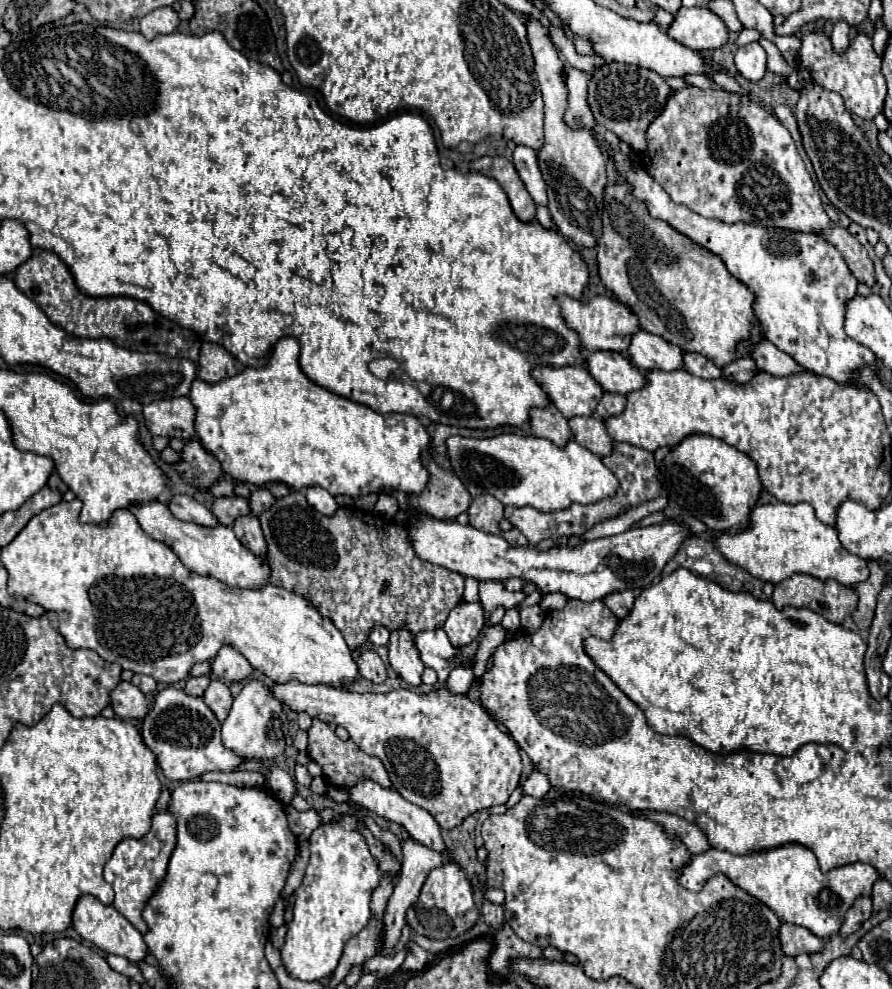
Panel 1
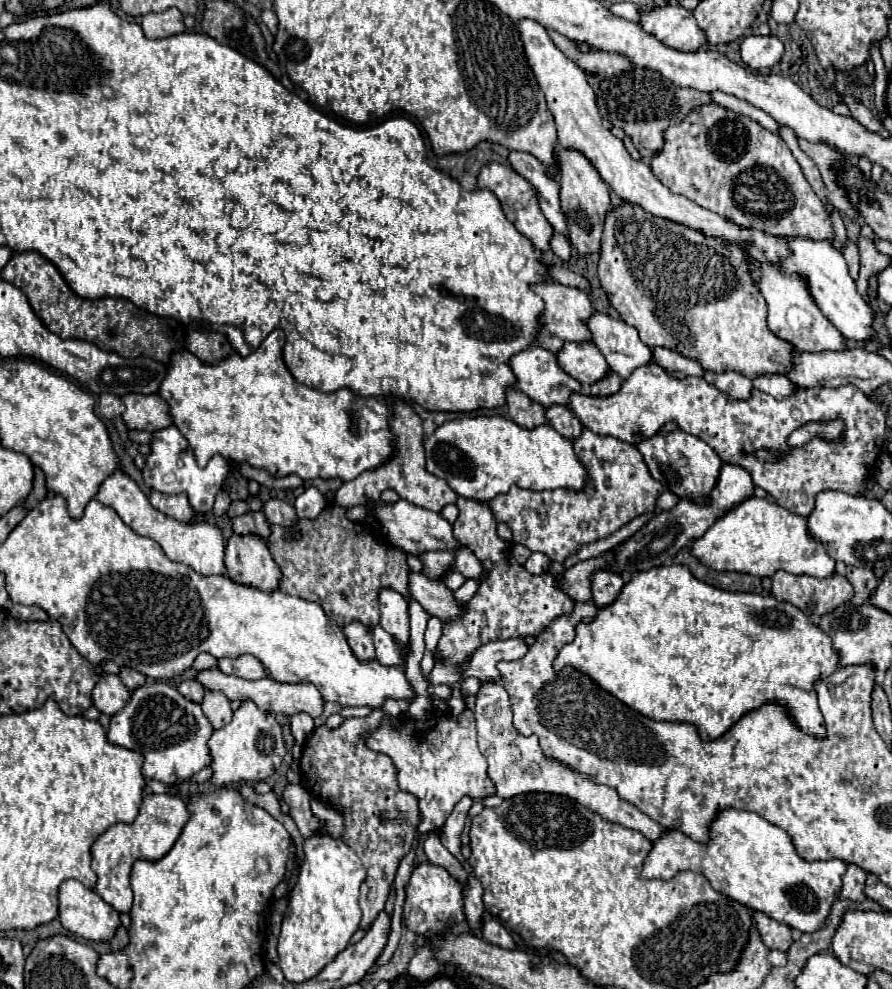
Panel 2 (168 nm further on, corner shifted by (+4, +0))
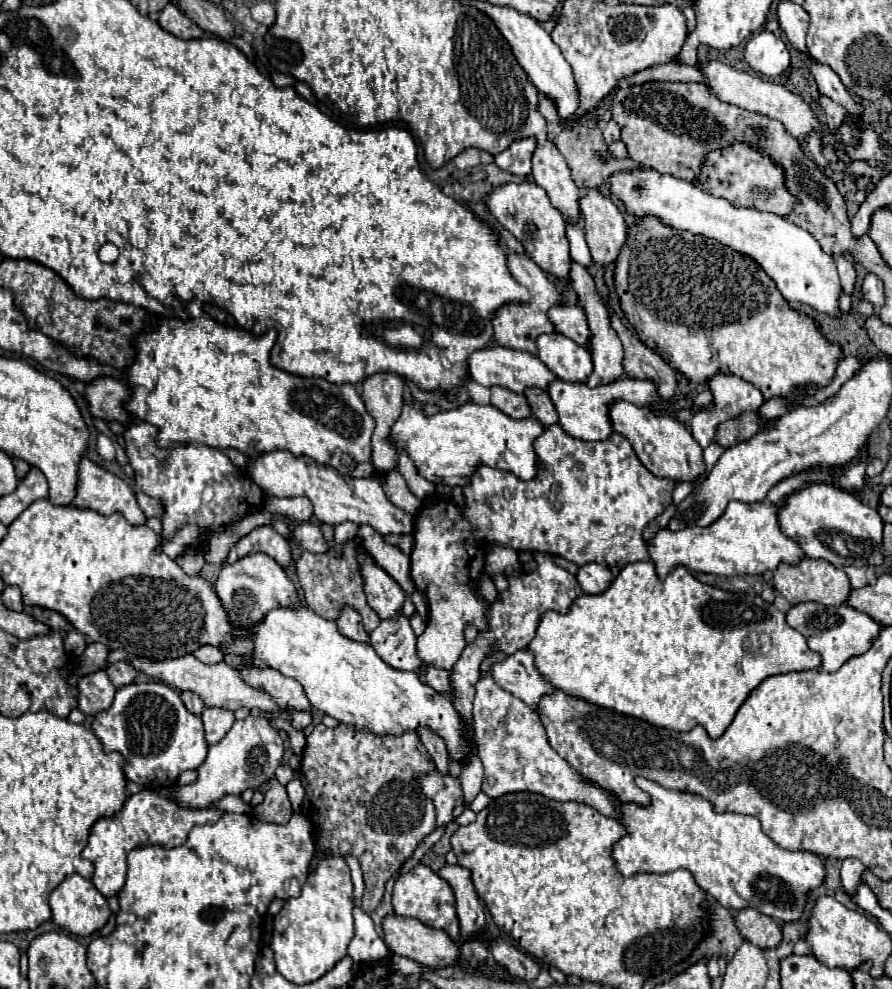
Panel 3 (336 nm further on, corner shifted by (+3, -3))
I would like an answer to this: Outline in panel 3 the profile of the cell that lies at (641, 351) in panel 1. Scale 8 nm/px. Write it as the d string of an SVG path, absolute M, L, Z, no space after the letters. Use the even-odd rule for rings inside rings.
M572 304L556 306L548 312L548 316L552 318L552 324L556 326L556 332L572 338L580 346L590 344L592 330L588 326L586 312L580 306L572 306Z

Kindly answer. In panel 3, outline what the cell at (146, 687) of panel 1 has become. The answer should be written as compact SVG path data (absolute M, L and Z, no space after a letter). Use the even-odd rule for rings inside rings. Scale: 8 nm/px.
M122 660L122 662L110 664L110 666L106 668L106 674L108 674L108 678L112 680L112 684L114 684L116 688L122 688L122 686L132 684L140 672L138 672L128 660Z

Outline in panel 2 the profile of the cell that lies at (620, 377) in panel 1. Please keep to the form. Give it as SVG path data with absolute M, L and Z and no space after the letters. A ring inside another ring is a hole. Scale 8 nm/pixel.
M563 343L561 351L557 353L557 363L583 387L603 379L609 371L607 361L593 343Z

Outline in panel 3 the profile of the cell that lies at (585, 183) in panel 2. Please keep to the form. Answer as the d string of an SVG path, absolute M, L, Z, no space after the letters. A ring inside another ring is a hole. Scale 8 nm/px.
M592 188L586 190L578 204L592 260L602 266L614 262L626 238L626 222L622 212L608 196Z

